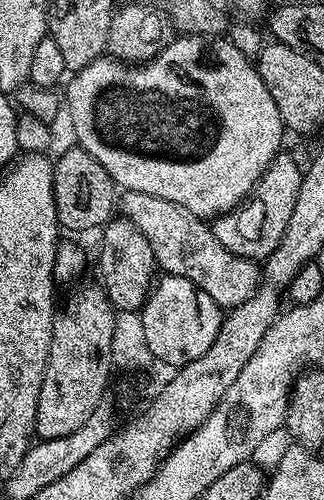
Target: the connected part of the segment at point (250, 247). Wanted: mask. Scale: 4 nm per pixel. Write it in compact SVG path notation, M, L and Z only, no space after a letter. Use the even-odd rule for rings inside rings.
M287 151L277 153L276 158L270 163L270 167L260 176L260 182L252 190L246 204L211 222L218 243L222 243L222 247L226 247L226 251L234 251L234 255L242 255L251 261L270 256L274 247L278 247L282 227L294 211L301 176L302 165L300 169L299 163Z

